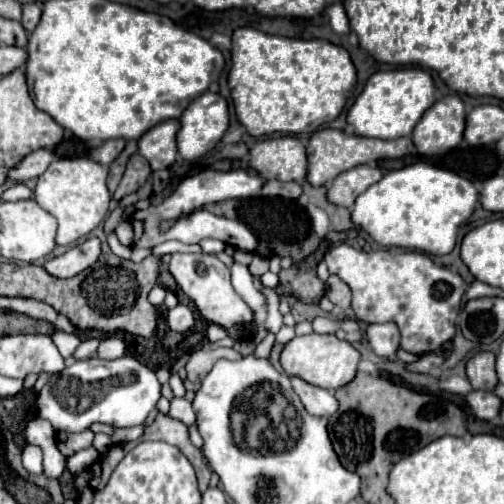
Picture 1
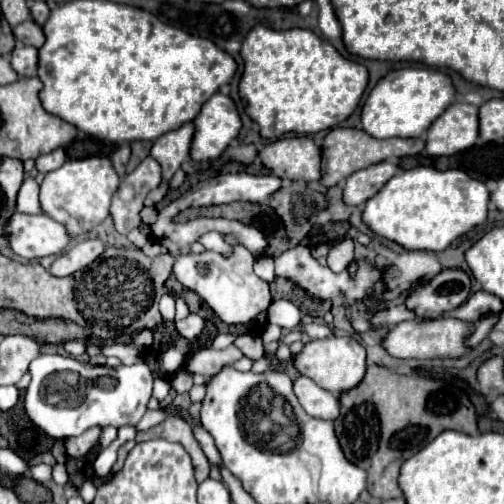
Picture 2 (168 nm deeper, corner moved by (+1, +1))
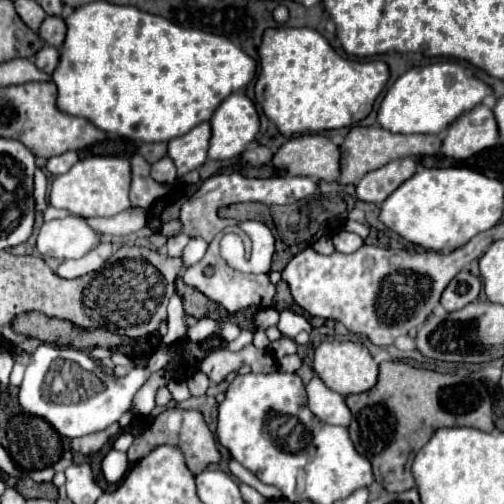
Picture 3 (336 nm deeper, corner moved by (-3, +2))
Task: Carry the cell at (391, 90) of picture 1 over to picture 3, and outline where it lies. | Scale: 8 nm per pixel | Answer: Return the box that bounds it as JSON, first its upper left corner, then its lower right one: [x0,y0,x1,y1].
[378,62,492,134]

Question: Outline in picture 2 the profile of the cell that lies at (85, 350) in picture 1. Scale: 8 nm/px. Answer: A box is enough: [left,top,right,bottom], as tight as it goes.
[100,343,142,365]

